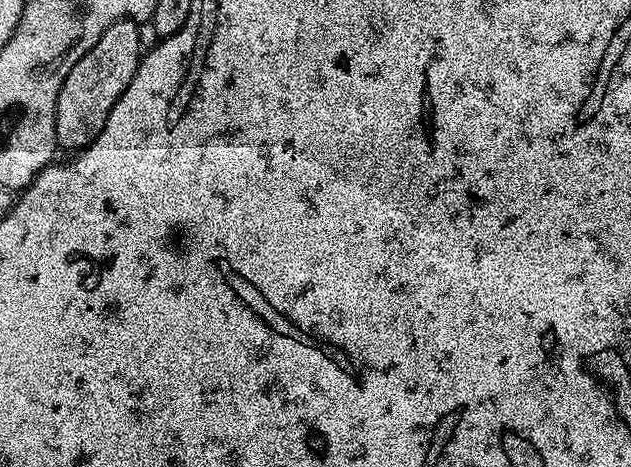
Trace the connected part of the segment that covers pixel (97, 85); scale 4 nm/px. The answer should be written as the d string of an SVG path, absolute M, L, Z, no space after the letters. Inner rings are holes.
M132 19L112 23L101 34L96 45L86 51L84 57L75 64L71 73L67 73L63 89L59 89L55 109L55 133L62 148L84 149L99 137L111 109L135 77L137 65L141 61L143 46L141 31L137 27L140 26Z

